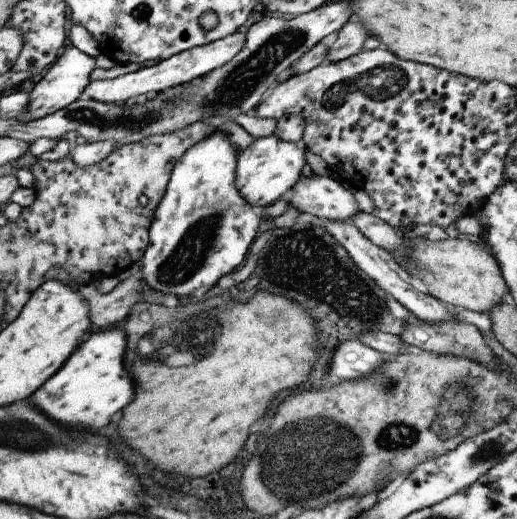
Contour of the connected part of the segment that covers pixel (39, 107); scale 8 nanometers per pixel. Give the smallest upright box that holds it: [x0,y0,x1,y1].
[16,47,96,121]

